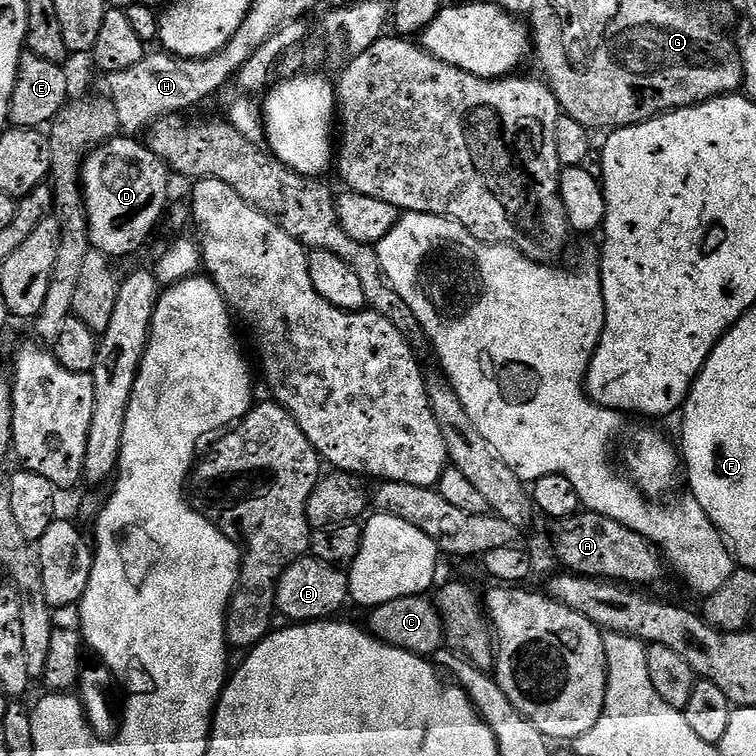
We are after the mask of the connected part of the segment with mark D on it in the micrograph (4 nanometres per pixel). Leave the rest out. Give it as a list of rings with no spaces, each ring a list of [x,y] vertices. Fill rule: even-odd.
[[[113,138],[99,148],[93,148],[84,158],[82,183],[84,185],[84,210],[88,215],[88,242],[95,251],[109,258],[128,256],[144,244],[144,239],[156,228],[160,219],[165,219],[168,200],[168,176],[170,169],[162,158],[152,153],[151,148],[140,144],[139,139]]]

